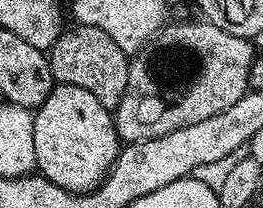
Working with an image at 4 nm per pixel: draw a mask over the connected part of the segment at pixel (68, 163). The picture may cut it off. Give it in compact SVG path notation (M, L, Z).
M60 83L51 88L49 97L34 108L33 114L33 149L37 149L38 174L66 191L95 190L111 172L121 150L121 140L108 107L101 105L93 93L77 89L77 85Z

